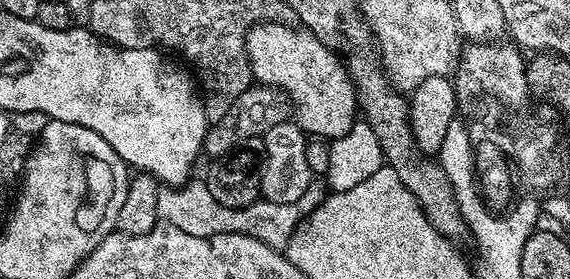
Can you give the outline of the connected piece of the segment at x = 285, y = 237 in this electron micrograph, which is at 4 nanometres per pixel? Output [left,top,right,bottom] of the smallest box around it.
[157,178,326,250]

